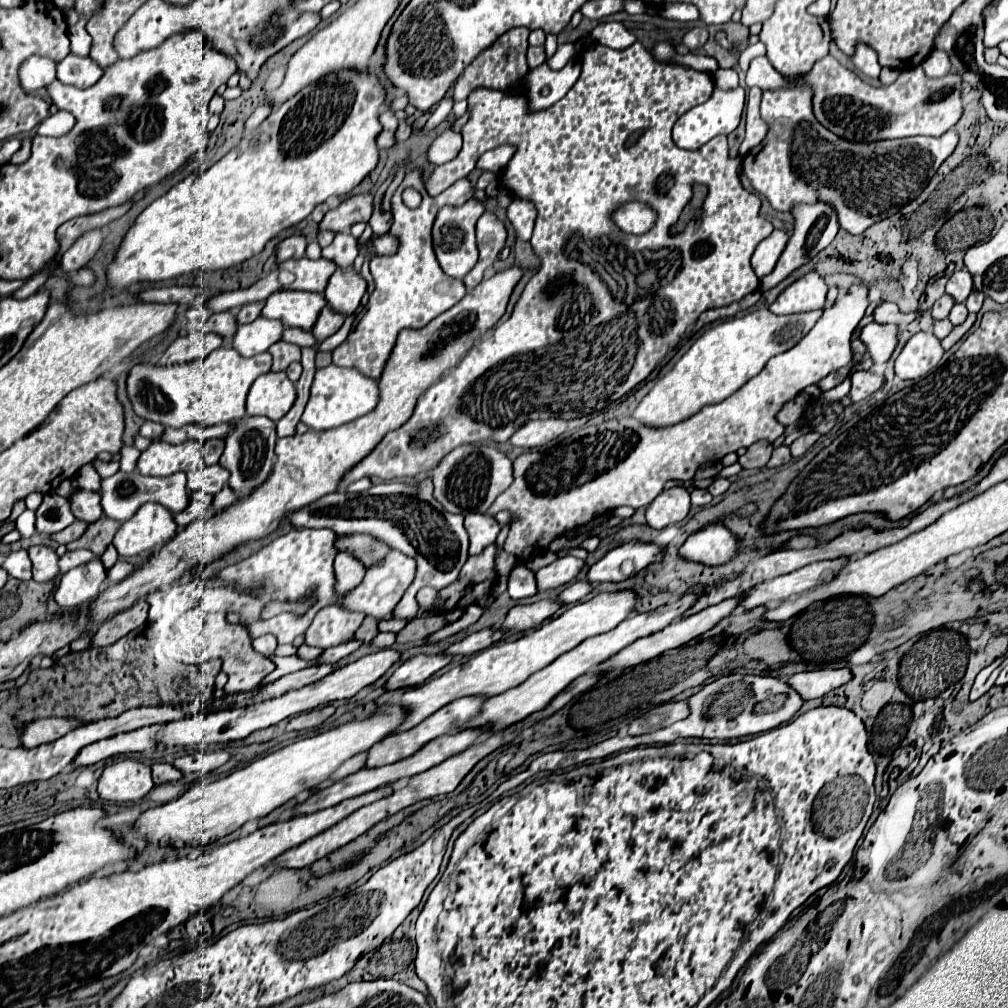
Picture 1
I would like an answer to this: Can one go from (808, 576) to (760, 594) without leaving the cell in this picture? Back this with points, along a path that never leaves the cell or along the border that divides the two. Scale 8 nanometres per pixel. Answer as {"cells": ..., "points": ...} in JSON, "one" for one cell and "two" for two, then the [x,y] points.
{"cells":"one","points":[[784,590]]}

